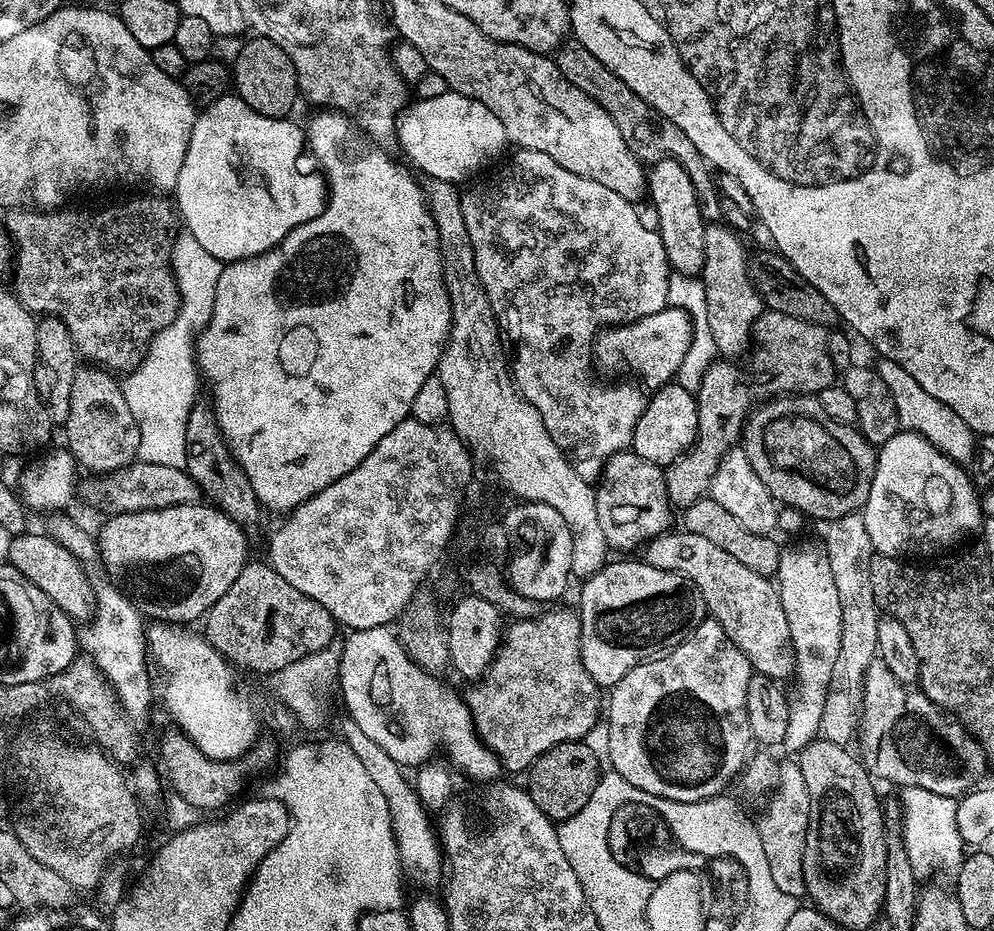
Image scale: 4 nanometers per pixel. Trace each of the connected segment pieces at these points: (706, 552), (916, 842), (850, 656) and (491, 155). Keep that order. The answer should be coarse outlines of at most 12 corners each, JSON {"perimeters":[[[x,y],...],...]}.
{"perimeters":[[[669,530],[642,559],[702,594],[759,675],[795,673],[777,585],[700,534]],[[899,794],[904,849],[917,877],[955,873],[966,855],[957,801]],[[863,513],[822,543],[842,609],[837,669],[853,699],[877,657],[875,548]],[[443,91],[397,117],[429,179],[462,184],[508,139],[482,102]]]}

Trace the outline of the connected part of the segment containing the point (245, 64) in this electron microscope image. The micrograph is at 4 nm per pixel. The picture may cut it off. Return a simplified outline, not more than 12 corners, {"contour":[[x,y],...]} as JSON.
{"contour":[[265,36],[243,41],[235,95],[287,117],[298,101],[294,62]]}

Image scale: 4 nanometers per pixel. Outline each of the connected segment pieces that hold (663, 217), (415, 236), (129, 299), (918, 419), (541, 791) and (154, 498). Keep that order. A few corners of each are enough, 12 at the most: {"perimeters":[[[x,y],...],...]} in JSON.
{"perimeters":[[[660,160],[646,196],[669,269],[699,277],[706,223],[684,167]],[[380,149],[224,264],[196,362],[291,513],[409,419],[452,325]],[[178,209],[3,213],[14,295],[85,361],[138,367],[180,314]],[[898,362],[874,367],[894,398],[901,429],[971,465],[972,428],[926,394]],[[584,740],[546,750],[526,791],[554,822],[594,794],[600,760]],[[140,460],[78,484],[104,514],[201,499],[178,466]]]}

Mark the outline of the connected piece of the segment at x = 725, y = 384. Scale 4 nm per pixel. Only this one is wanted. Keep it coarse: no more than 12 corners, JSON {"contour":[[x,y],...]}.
{"contour":[[764,310],[753,376],[710,365],[696,441],[664,468],[673,509],[707,493],[757,402],[819,394],[829,329]]}

